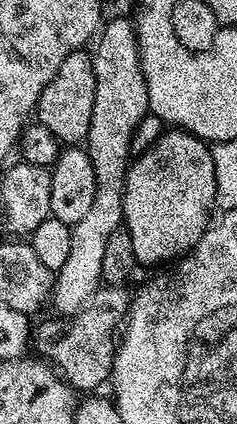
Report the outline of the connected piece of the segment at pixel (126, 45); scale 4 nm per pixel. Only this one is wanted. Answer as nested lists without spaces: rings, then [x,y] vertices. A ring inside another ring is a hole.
[[[128,16],[118,17],[115,21],[107,20],[103,24],[92,49],[94,58],[94,74],[96,75],[96,103],[92,103],[92,123],[88,127],[88,136],[92,133],[126,133],[126,141],[135,144],[138,124],[148,117],[148,87],[144,79],[144,71],[140,63],[138,50],[138,31]]]

